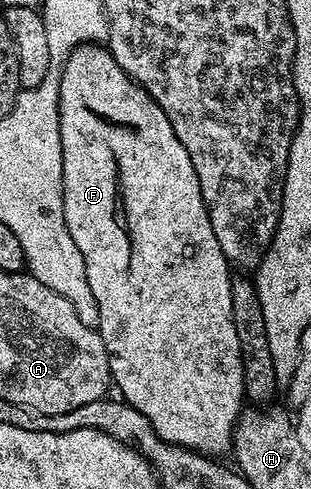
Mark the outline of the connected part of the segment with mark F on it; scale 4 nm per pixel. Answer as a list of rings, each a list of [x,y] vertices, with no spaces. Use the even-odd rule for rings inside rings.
[[[81,44],[69,56],[60,68],[59,82],[59,138],[63,154],[63,218],[67,222],[67,230],[71,230],[71,239],[79,246],[79,254],[83,254],[83,262],[87,266],[87,283],[95,294],[95,302],[99,306],[99,322],[97,331],[103,338],[103,346],[109,355],[109,375],[115,388],[118,388],[120,399],[124,400],[153,427],[153,433],[164,442],[175,448],[187,448],[190,452],[199,452],[210,458],[221,458],[233,447],[233,428],[237,418],[243,411],[245,399],[245,383],[243,382],[243,362],[239,350],[239,338],[235,335],[235,322],[231,322],[231,286],[234,277],[229,276],[231,265],[226,260],[219,246],[219,238],[215,238],[215,230],[211,226],[211,218],[207,214],[207,206],[203,194],[199,190],[199,178],[195,174],[195,166],[191,166],[191,158],[187,150],[183,150],[183,142],[175,138],[175,130],[171,130],[171,122],[167,122],[167,114],[147,94],[147,90],[134,82],[115,62],[112,52],[101,44]]]

